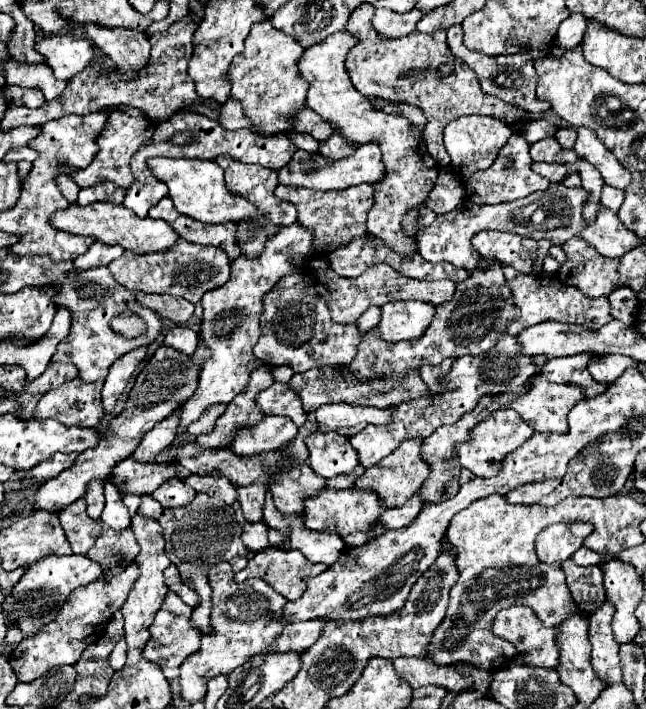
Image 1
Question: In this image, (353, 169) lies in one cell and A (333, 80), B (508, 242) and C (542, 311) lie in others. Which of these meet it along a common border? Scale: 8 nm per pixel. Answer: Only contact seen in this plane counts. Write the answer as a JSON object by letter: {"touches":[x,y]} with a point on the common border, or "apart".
{"A":{"touches":[381,157]},"B":"apart","C":"apart"}

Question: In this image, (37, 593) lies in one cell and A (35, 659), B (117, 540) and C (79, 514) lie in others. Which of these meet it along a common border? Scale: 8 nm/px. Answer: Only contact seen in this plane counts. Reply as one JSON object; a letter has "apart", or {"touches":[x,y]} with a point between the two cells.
{"A":{"touches":[62,604]},"B":{"touches":[97,562]},"C":{"touches":[78,554]}}

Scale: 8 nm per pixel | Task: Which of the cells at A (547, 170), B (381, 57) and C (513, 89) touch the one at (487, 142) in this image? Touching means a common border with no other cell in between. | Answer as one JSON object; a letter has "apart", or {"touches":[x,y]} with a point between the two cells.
{"A":"apart","B":{"touches":[465,115]},"C":"apart"}

